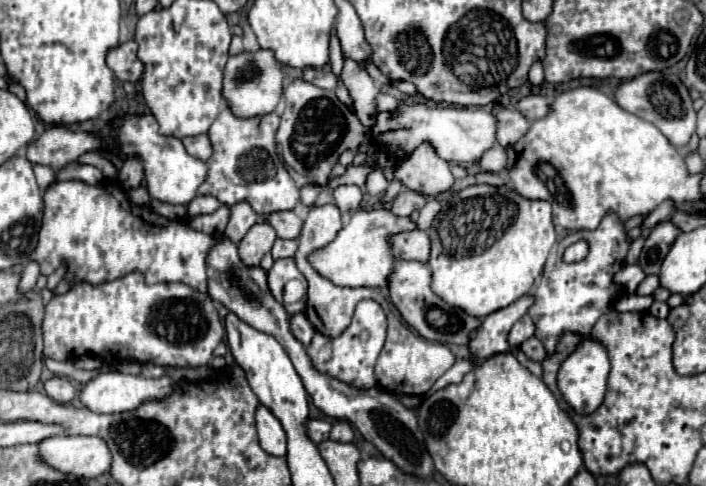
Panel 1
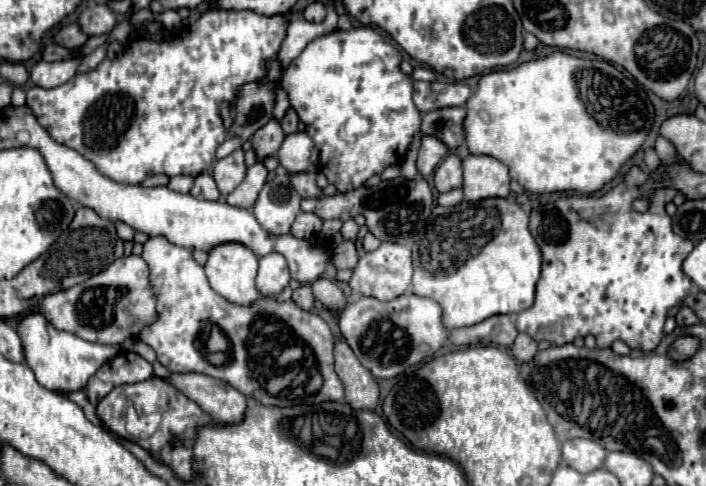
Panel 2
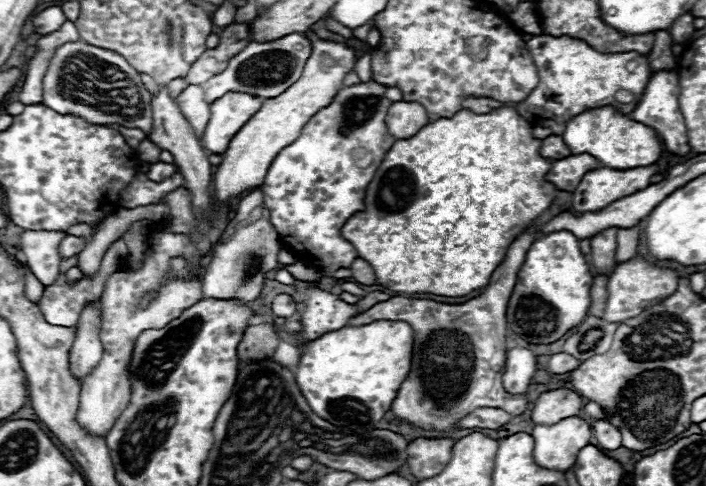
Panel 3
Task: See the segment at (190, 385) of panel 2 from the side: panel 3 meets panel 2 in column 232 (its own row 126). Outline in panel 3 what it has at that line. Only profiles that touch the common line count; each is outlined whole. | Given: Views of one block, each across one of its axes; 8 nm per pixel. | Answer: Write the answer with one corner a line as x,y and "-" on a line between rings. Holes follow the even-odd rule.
394,102
386,114
386,126
388,132
398,138
410,138
414,136
422,126
428,124
426,108
418,102

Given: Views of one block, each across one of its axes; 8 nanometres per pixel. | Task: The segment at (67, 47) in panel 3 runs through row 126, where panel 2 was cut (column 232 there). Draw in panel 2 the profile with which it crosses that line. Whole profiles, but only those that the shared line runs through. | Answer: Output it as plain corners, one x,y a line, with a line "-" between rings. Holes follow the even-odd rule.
266,78
252,84
244,84
240,88
240,98
234,106
234,126
230,138
226,138
216,150
216,160
232,154
272,118
274,98
274,86

